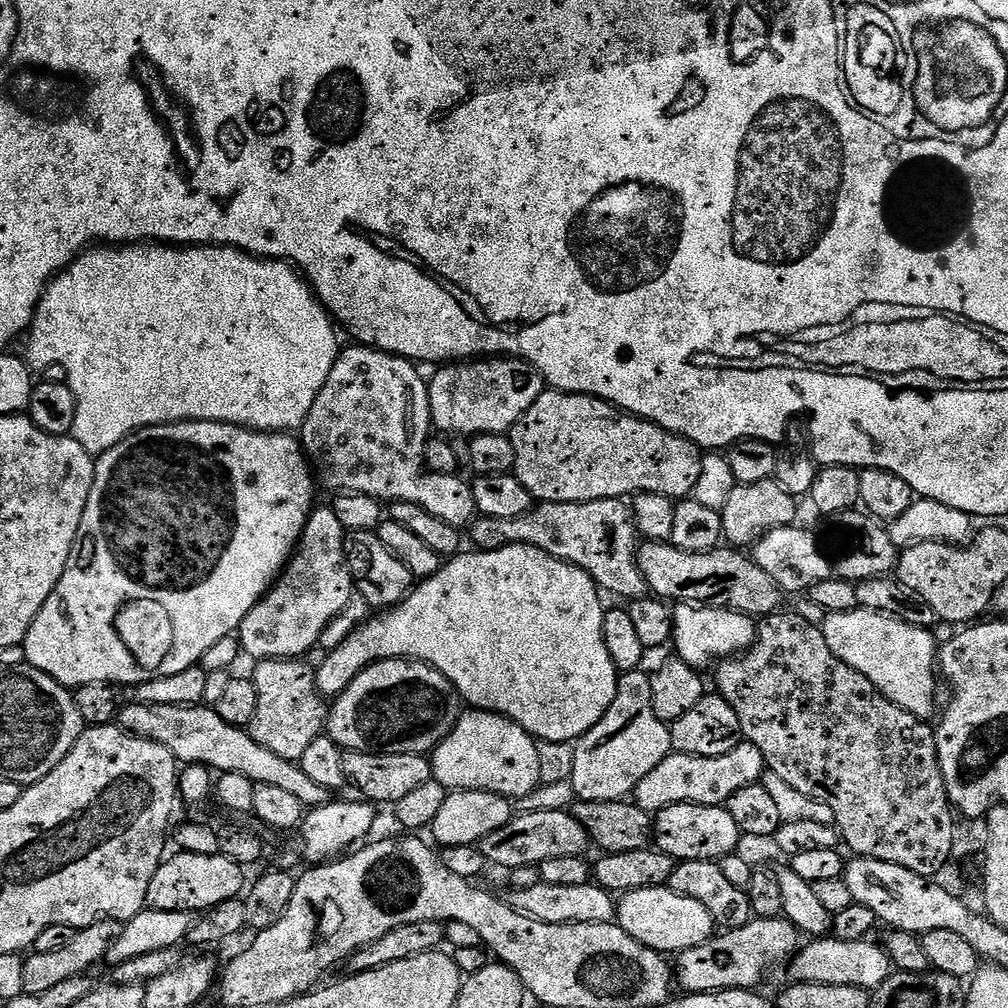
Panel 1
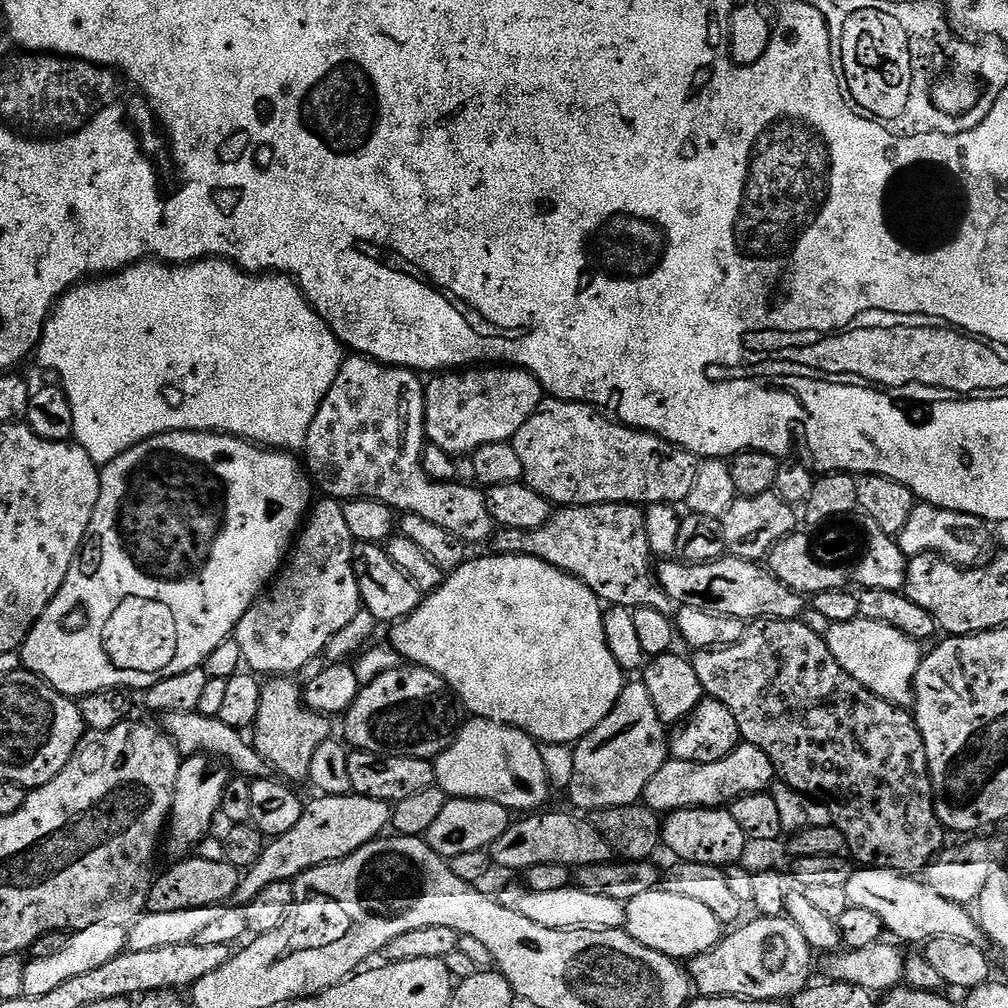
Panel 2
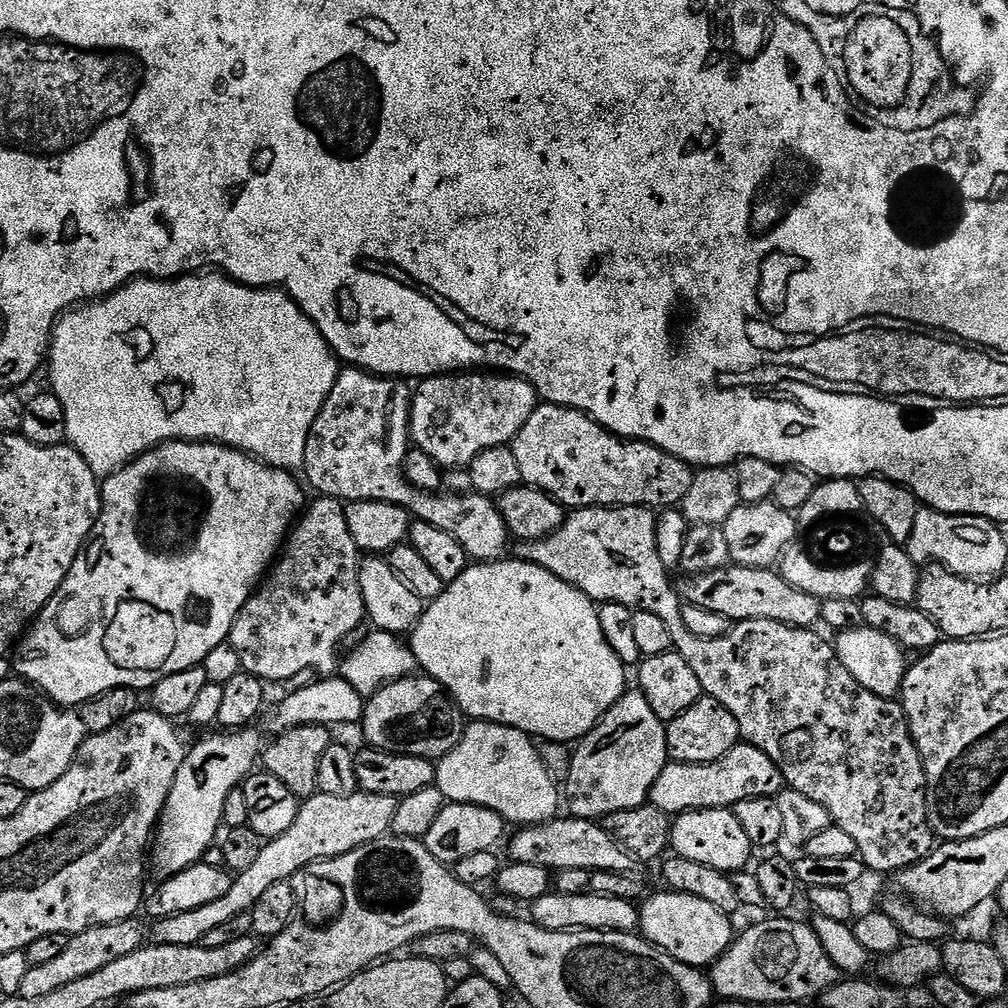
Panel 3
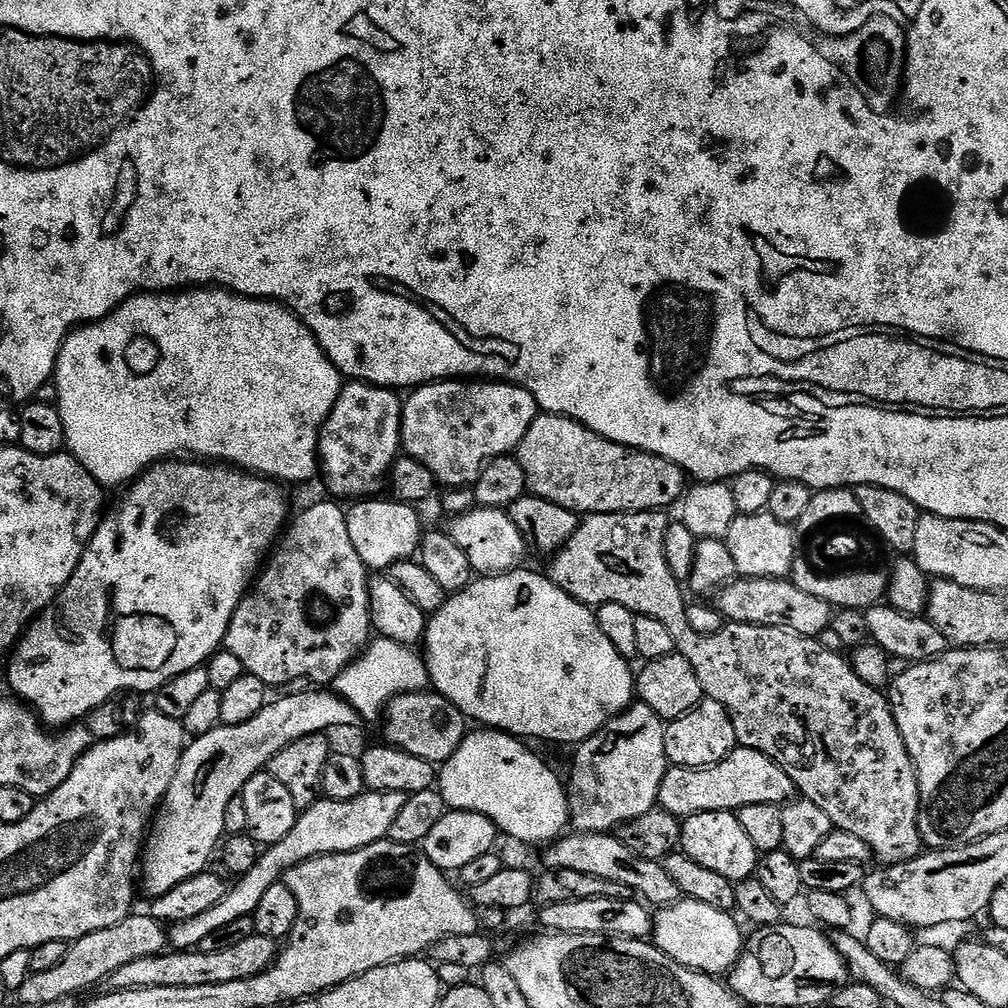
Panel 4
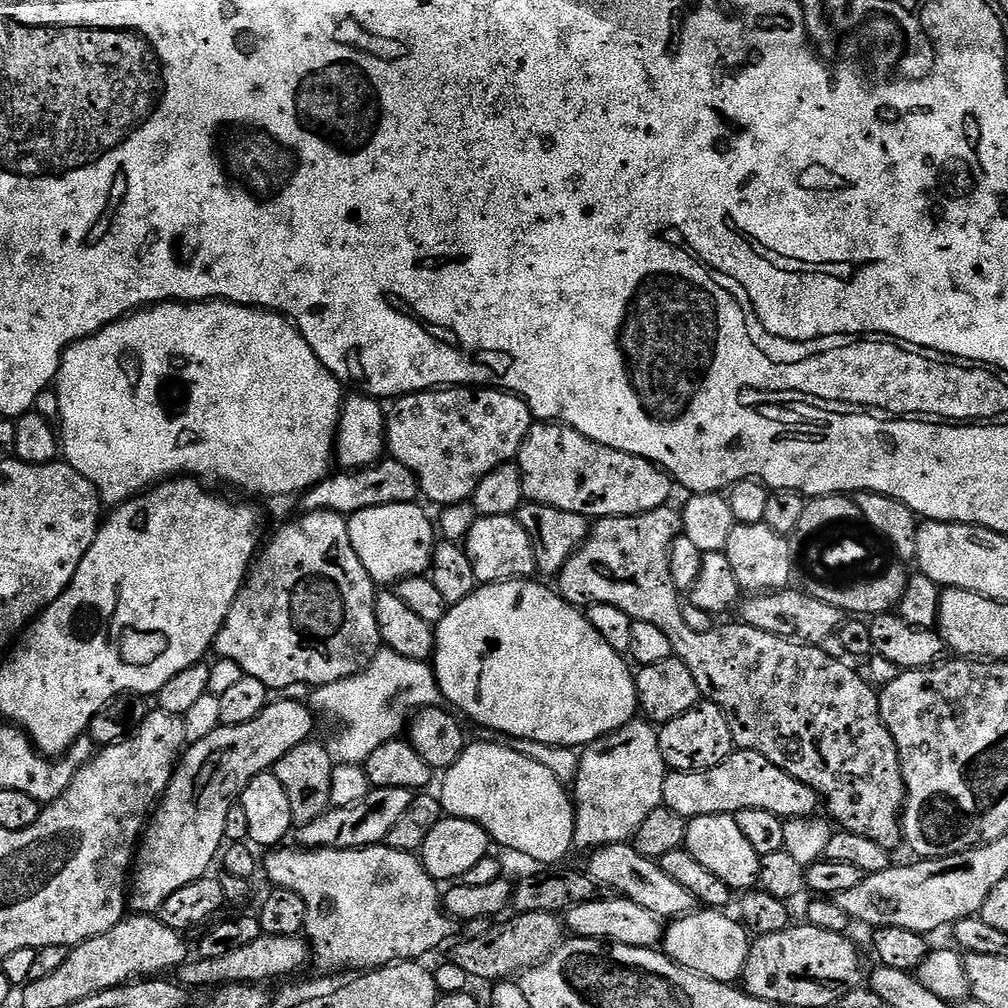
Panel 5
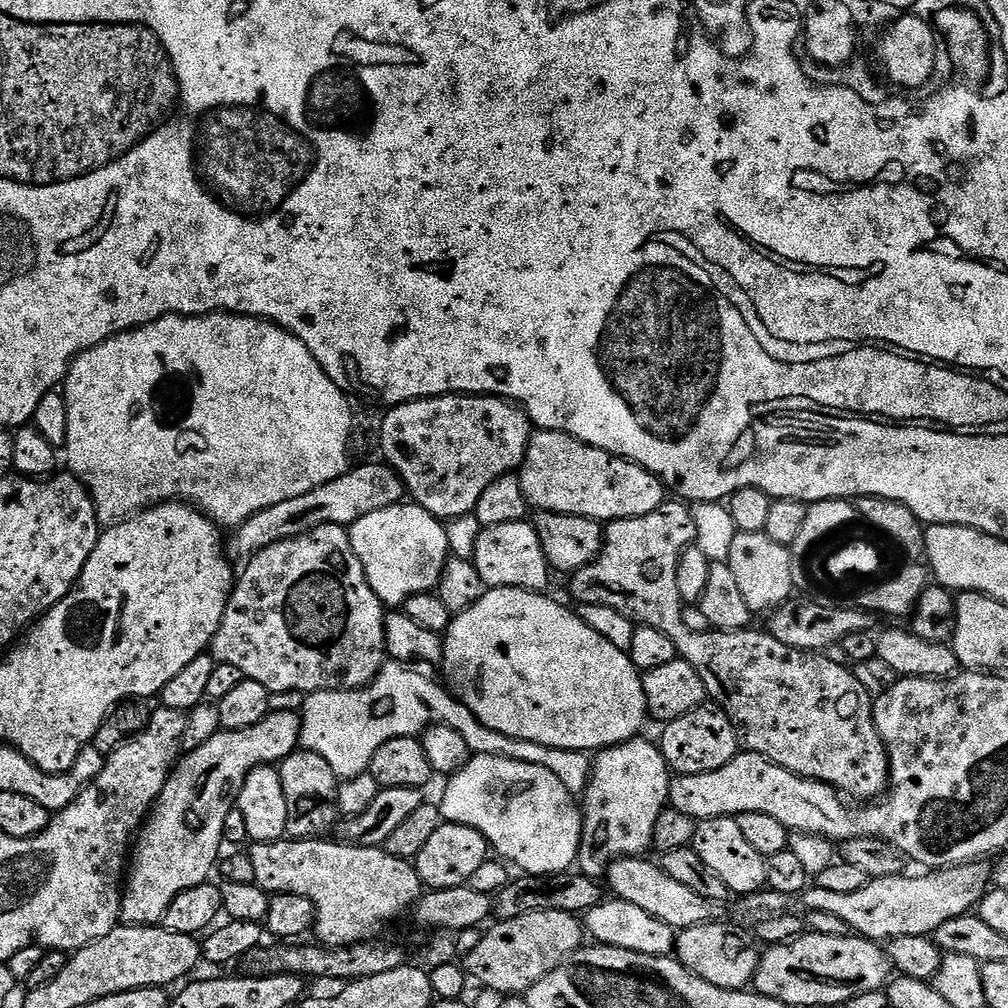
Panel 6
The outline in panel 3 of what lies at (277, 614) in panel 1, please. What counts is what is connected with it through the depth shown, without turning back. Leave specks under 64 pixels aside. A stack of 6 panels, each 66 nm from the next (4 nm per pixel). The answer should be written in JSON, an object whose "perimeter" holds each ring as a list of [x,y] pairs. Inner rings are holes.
{"perimeter":[[[320,496],[316,501],[307,505],[302,519],[293,527],[286,543],[282,548],[282,555],[273,563],[270,571],[265,575],[262,583],[252,593],[251,598],[242,606],[242,610],[236,615],[234,626],[230,630],[227,643],[231,644],[233,650],[238,654],[238,662],[243,671],[257,676],[259,680],[271,682],[271,680],[292,680],[295,676],[300,676],[303,672],[308,672],[313,668],[316,674],[328,674],[328,672],[337,667],[338,655],[336,651],[341,651],[344,640],[351,631],[354,631],[360,625],[365,623],[364,603],[362,602],[362,590],[358,582],[360,573],[361,553],[358,551],[354,538],[350,538],[350,526],[346,526],[346,514],[344,513],[345,505],[339,500],[331,500],[328,496]]]}

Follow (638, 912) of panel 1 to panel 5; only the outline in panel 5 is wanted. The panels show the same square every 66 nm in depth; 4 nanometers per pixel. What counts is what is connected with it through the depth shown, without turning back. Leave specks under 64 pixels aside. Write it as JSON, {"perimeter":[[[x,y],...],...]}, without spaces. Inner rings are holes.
{"perimeter":[[[697,910],[688,916],[678,916],[663,929],[662,951],[678,966],[698,973],[699,976],[710,978],[719,984],[735,985],[744,975],[744,967],[752,949],[750,933],[739,919],[731,920],[724,910]]]}

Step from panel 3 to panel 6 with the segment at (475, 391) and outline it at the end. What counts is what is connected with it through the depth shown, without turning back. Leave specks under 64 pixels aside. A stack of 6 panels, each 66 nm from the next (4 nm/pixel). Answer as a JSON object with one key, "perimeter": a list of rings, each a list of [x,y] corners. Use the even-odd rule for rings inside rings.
{"perimeter":[[[431,396],[399,404],[383,414],[383,463],[400,475],[407,495],[442,522],[475,513],[486,488],[524,463],[534,431],[527,411],[500,396]]]}

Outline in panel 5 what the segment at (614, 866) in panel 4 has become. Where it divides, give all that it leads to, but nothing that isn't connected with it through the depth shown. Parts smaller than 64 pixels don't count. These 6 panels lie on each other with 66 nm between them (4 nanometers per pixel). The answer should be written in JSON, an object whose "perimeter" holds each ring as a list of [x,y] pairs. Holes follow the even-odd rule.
{"perimeter":[[[631,843],[598,848],[589,856],[592,857],[588,860],[586,871],[600,887],[611,890],[617,897],[638,902],[638,906],[650,910],[650,914],[660,917],[661,921],[671,922],[678,916],[688,916],[697,911],[694,894],[690,894],[690,890],[667,876],[666,870],[662,870],[657,861],[638,854],[638,850]]]}

